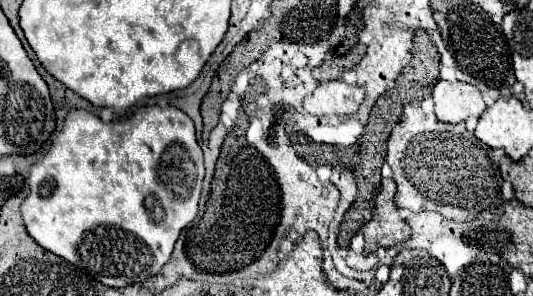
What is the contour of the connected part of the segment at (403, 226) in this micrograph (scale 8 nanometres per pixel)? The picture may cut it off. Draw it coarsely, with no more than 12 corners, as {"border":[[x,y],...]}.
{"border":[[382,179],[362,227],[368,251],[410,237],[398,215],[394,179]]}

